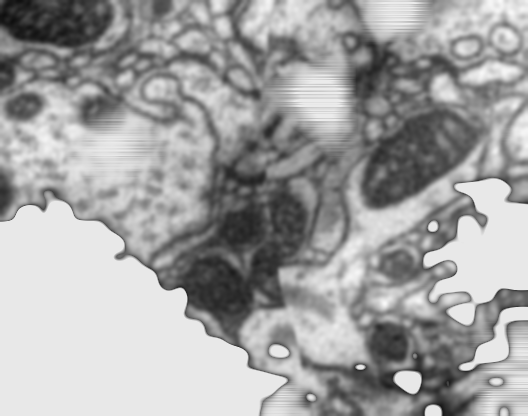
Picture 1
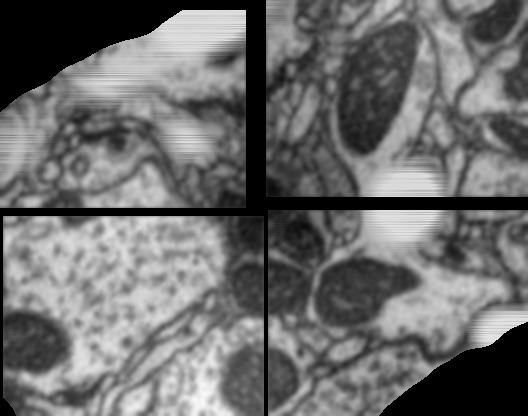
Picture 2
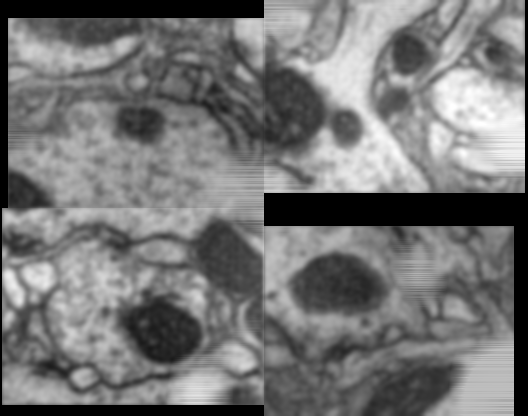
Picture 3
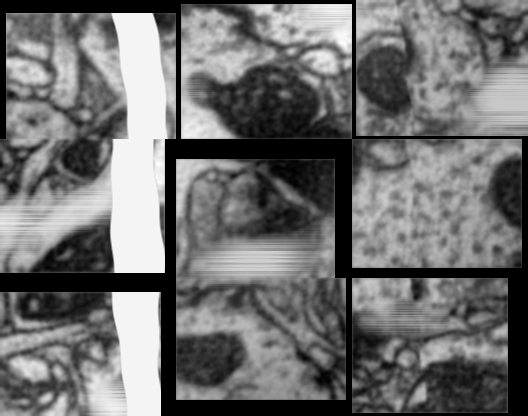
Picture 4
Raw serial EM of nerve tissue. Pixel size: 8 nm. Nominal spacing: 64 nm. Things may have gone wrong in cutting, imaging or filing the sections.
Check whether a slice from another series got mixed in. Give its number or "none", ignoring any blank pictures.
none

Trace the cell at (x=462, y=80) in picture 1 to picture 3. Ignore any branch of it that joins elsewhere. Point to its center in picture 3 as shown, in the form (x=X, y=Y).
(x=454, y=307)

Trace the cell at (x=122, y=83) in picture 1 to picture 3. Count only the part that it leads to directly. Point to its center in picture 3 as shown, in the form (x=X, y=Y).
(x=140, y=84)

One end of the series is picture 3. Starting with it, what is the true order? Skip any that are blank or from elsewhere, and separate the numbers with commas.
3, 4, 2, 1

